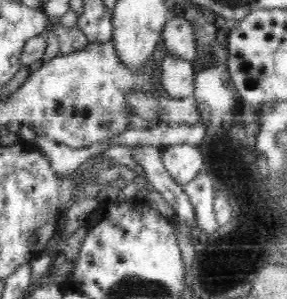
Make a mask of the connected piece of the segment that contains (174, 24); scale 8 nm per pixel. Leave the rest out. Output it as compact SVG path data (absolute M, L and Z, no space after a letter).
M184 17L170 19L162 31L164 51L191 62L196 57L196 37L192 25Z

